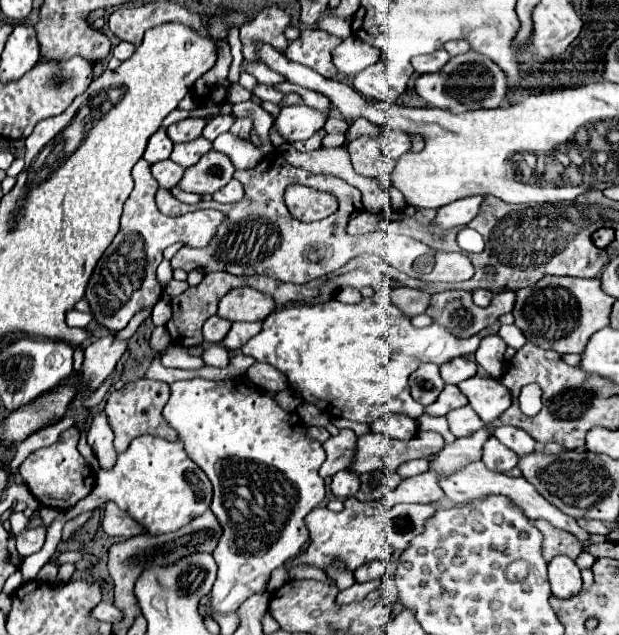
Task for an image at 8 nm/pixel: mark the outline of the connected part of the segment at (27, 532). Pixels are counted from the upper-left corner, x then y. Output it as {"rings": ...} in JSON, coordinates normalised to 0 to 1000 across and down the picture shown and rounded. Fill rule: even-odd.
{"rings":[[[74,830],[61,833],[39,833],[32,843],[26,843],[26,865],[36,877],[45,877],[68,865],[74,846]]]}

